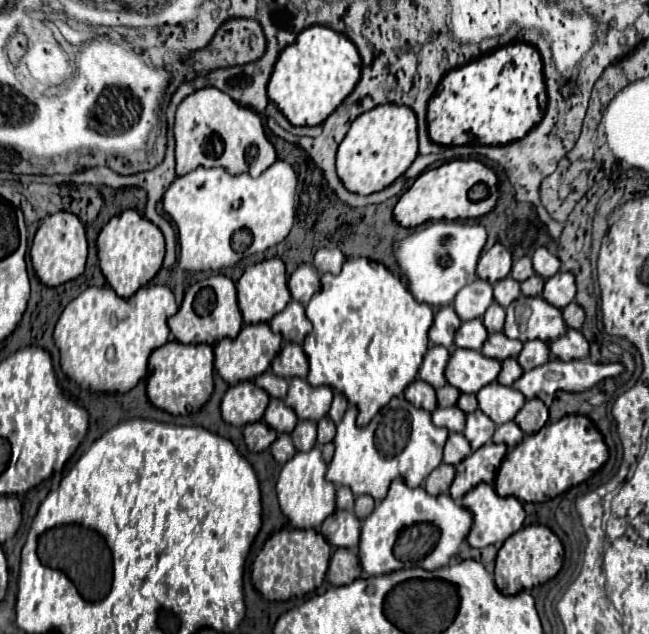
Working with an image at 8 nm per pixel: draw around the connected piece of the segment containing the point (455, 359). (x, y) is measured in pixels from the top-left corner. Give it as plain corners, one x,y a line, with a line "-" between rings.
455,349
447,363
445,379
461,393
477,393
485,385
493,383
501,371
501,363
483,357
479,351

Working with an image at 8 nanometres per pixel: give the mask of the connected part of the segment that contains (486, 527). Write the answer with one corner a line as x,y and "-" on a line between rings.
481,483
479,487
471,489
463,497
461,503
473,515
473,525
471,525
469,535
465,539
469,547
479,547
481,549
481,547
487,547
487,545
501,545
509,535
519,531
523,521
525,521
525,511
523,511
523,505
519,503
519,499
515,499
515,497
499,497
495,493
493,485
489,485
489,483

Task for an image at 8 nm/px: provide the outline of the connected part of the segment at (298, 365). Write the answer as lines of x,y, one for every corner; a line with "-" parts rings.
285,343
279,355
273,359
271,371
283,379
293,379
293,377
305,379
309,371
309,363
303,347
297,343

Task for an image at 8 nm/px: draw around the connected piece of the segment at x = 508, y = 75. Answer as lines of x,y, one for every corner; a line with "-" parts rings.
511,43
449,71
427,105
429,137
451,145
507,145
533,129
547,107
543,63
533,45

